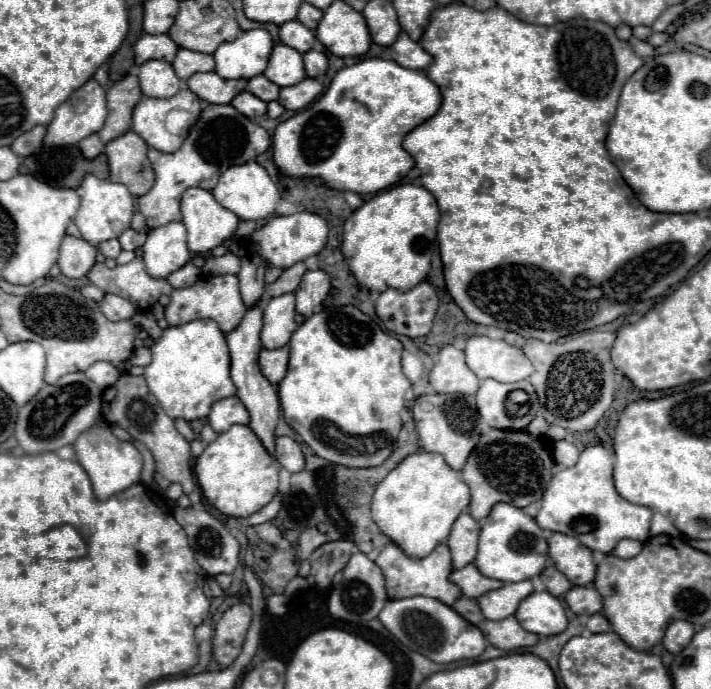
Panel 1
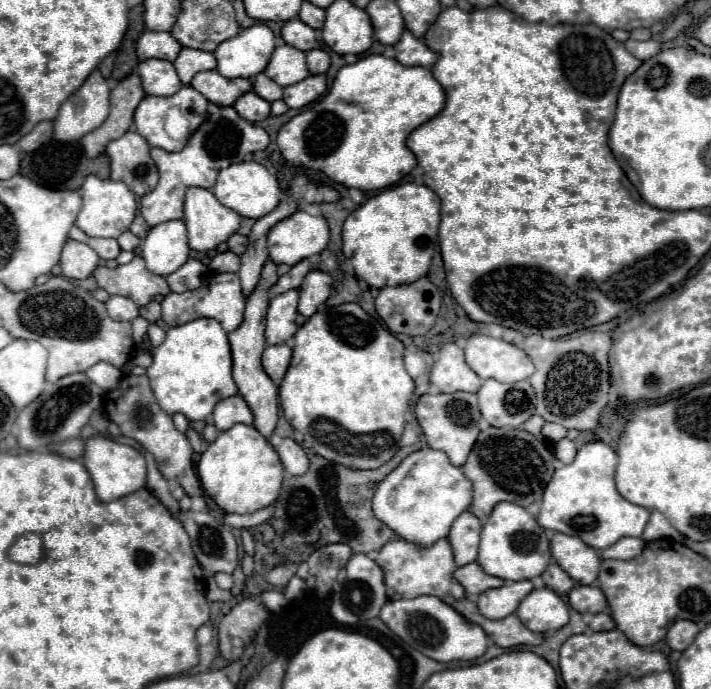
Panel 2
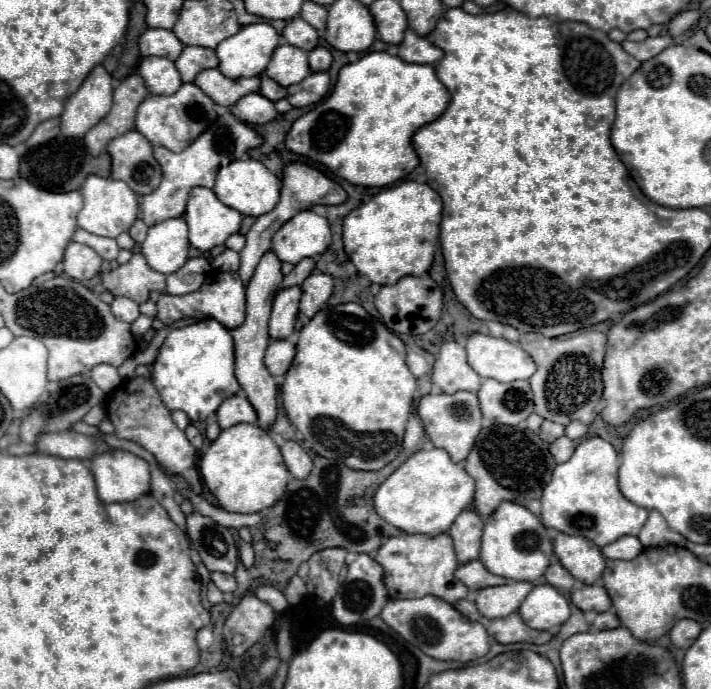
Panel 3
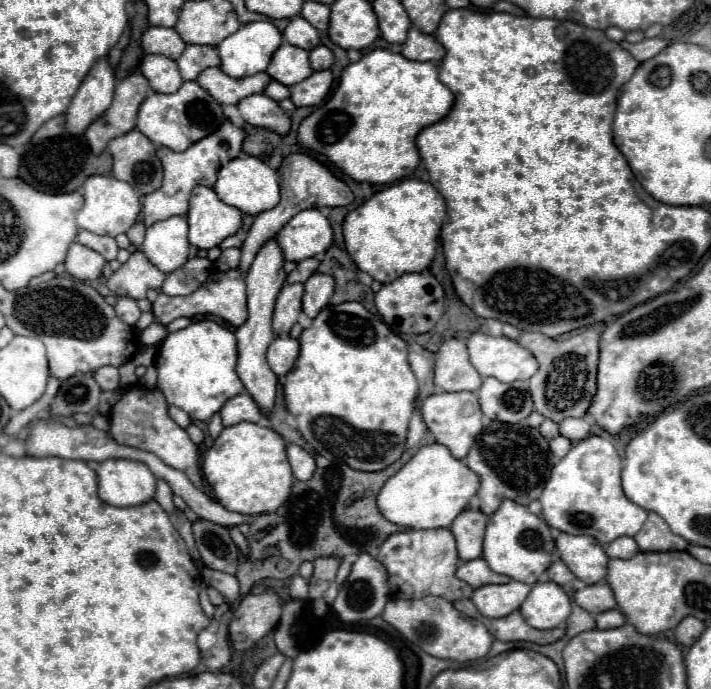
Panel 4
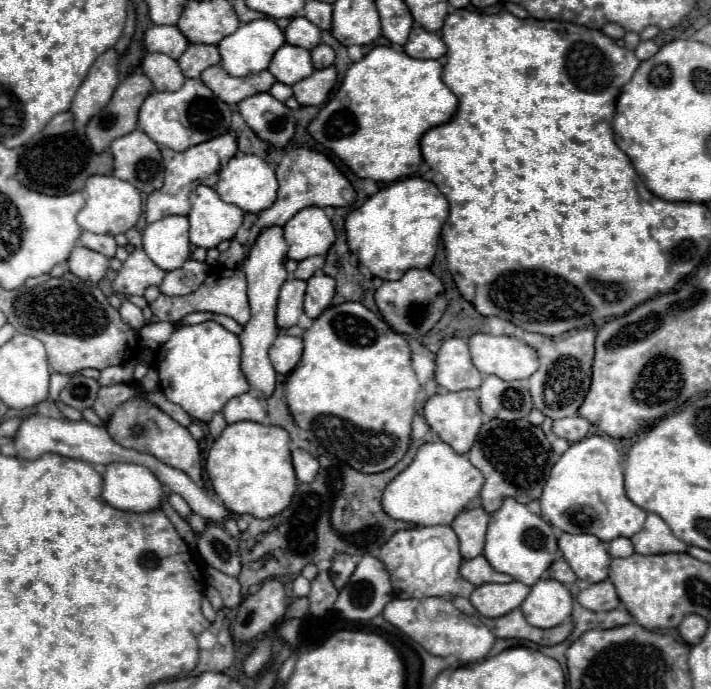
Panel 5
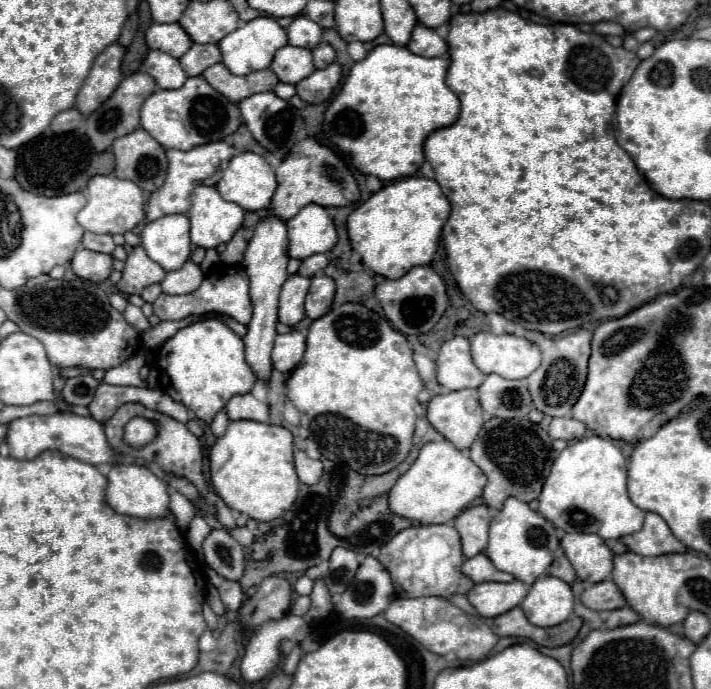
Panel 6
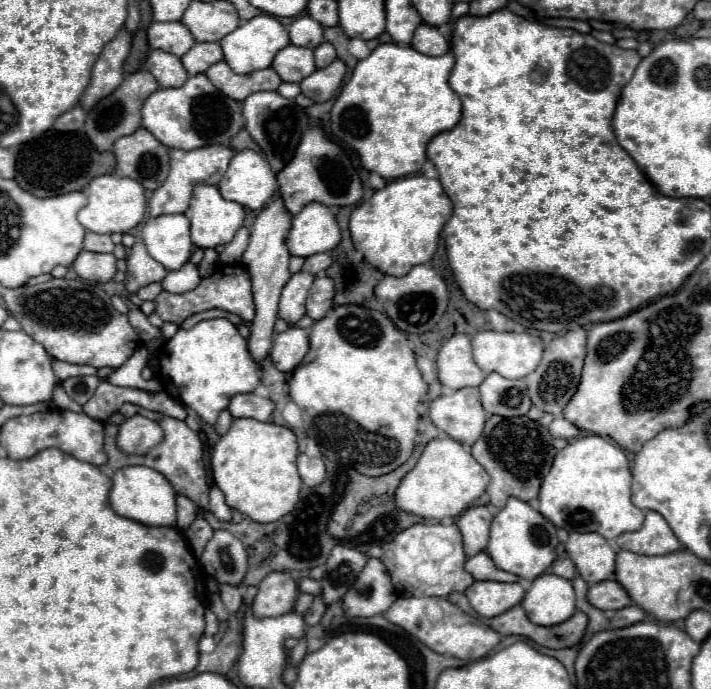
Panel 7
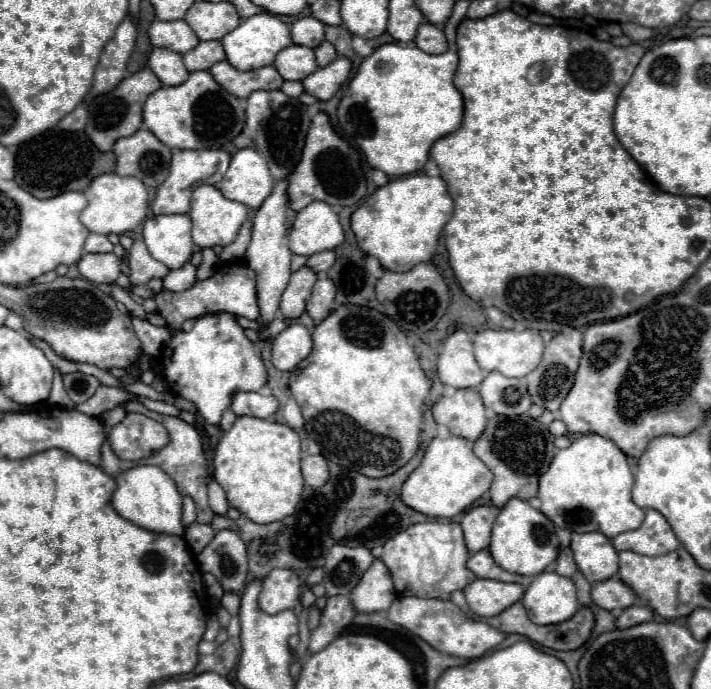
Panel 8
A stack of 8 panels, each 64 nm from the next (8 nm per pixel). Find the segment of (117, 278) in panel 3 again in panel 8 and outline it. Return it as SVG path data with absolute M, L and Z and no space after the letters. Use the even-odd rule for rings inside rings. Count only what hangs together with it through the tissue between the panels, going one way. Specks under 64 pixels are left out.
M136 240L128 252L128 266L130 266L130 282L134 286L146 284L152 278L164 278L170 270L162 262L154 260L142 240Z

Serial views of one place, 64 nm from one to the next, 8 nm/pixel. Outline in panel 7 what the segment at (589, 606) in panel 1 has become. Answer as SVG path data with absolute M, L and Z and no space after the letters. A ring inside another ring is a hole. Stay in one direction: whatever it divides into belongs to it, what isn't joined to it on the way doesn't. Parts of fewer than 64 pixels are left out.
M604 580L590 586L588 602L600 610L620 610L632 604L628 592L616 580Z

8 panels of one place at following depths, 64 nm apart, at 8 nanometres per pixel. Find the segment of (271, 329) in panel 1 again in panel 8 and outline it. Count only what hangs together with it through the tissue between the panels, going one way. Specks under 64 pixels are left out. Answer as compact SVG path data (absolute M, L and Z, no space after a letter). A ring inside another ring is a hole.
M308 266L292 272L288 288L284 290L280 300L280 314L284 318L298 318L304 312L306 300L310 298L316 280L318 280L316 272L312 272Z

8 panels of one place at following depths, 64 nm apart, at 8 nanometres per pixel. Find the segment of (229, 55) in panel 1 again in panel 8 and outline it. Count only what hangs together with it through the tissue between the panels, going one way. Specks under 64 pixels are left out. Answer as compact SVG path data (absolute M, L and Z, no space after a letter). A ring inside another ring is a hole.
M260 12L256 16L246 18L236 30L228 32L222 38L222 44L224 44L226 58L228 58L228 62L234 68L240 68L240 70L256 70L256 68L262 68L262 66L272 64L274 58L276 58L276 54L282 48L288 48L292 44L292 38L290 38L290 28L278 16L274 16L270 12Z

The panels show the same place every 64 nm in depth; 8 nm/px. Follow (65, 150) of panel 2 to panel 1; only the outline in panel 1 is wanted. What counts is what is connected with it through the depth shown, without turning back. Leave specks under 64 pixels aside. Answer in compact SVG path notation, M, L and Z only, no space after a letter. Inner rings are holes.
M44 146L36 154L24 158L20 172L32 174L40 182L46 182L46 184L56 186L56 188L78 188L80 182L82 182L82 178L86 174L108 178L108 160L106 160L104 154L100 154L94 160L88 160L88 158L82 156L82 152L80 152L78 146L58 146L58 148L56 146Z

